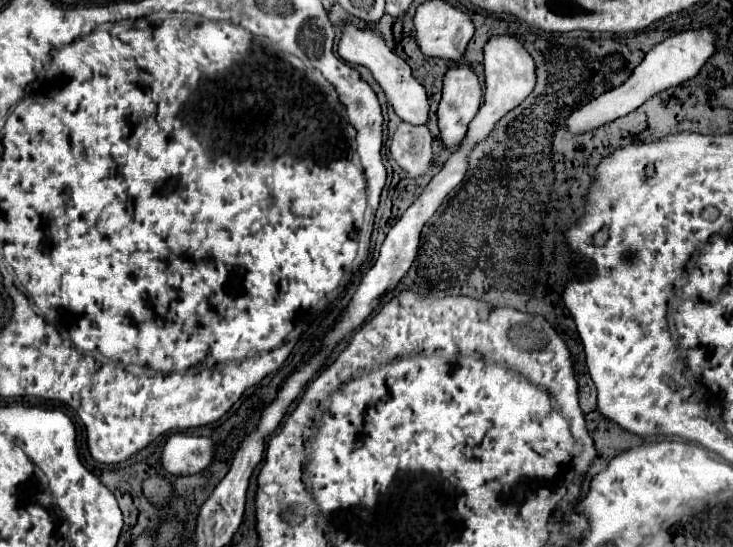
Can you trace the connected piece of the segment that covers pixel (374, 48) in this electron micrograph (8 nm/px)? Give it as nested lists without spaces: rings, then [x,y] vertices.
[[[345,20],[343,28],[341,28],[341,40],[337,44],[337,54],[349,62],[349,64],[361,64],[365,68],[371,70],[373,78],[379,82],[379,86],[383,88],[387,102],[393,106],[395,114],[409,124],[415,126],[427,126],[429,124],[429,98],[425,94],[425,88],[413,78],[409,64],[399,58],[381,38],[379,32],[367,30],[367,28],[359,28],[353,22]]]

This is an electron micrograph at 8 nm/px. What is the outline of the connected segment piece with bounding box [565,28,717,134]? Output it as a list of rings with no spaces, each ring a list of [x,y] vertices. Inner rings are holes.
[[[697,28],[697,30],[685,30],[679,32],[675,36],[669,36],[667,40],[659,42],[657,46],[653,46],[643,62],[633,70],[633,74],[629,76],[629,80],[625,84],[621,84],[619,88],[613,88],[605,94],[601,94],[599,98],[587,102],[585,106],[577,108],[577,112],[571,112],[571,116],[565,118],[565,128],[569,128],[571,134],[583,134],[583,132],[591,132],[615,118],[627,116],[629,112],[633,112],[635,108],[639,108],[647,98],[651,98],[653,94],[677,86],[693,76],[699,74],[701,66],[709,60],[709,56],[713,56],[717,44],[713,44],[713,40],[717,40],[717,36],[713,36],[713,28]]]

